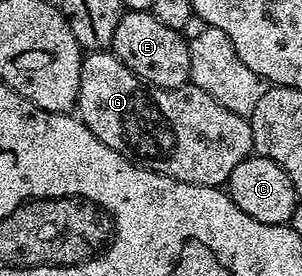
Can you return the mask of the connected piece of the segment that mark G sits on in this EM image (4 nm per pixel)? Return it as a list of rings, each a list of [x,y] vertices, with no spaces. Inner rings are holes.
[[[111,50],[89,52],[83,57],[75,111],[98,142],[110,146],[110,150],[122,154],[133,164],[178,182],[220,188],[227,185],[234,166],[254,152],[252,126],[245,117],[231,113],[191,82],[180,88],[153,88],[136,77]]]

